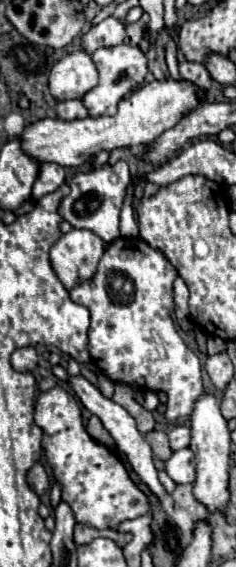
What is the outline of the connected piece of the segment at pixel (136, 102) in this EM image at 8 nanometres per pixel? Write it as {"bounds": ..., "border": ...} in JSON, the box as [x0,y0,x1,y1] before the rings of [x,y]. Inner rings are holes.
{"bounds":[23,80,203,166],"border":[[[161,80],[149,82],[135,90],[131,96],[119,102],[119,110],[115,116],[97,116],[97,118],[83,118],[83,120],[61,120],[61,118],[45,118],[35,124],[29,124],[23,134],[23,150],[39,162],[55,162],[59,166],[81,166],[101,150],[115,150],[115,148],[133,148],[133,146],[147,146],[165,130],[173,128],[179,118],[193,110],[197,100],[203,98],[203,92],[183,80]]]}

